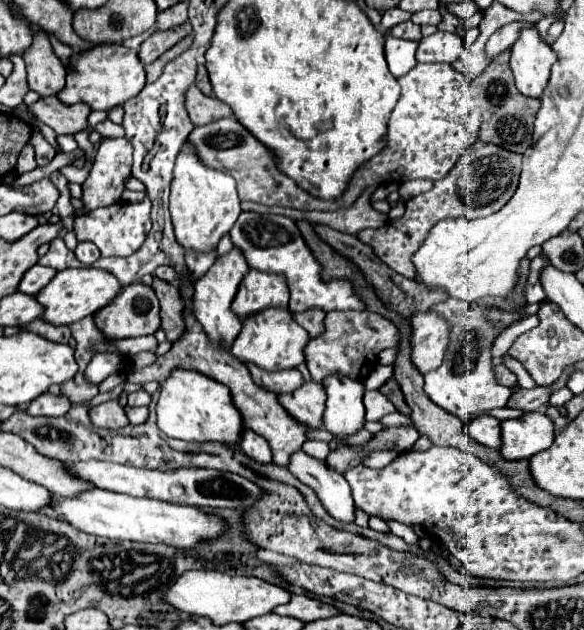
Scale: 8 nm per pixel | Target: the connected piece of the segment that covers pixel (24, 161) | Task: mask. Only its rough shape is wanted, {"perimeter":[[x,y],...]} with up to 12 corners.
{"perimeter":[[25,145],[17,173],[27,173],[37,167],[33,145]]}

